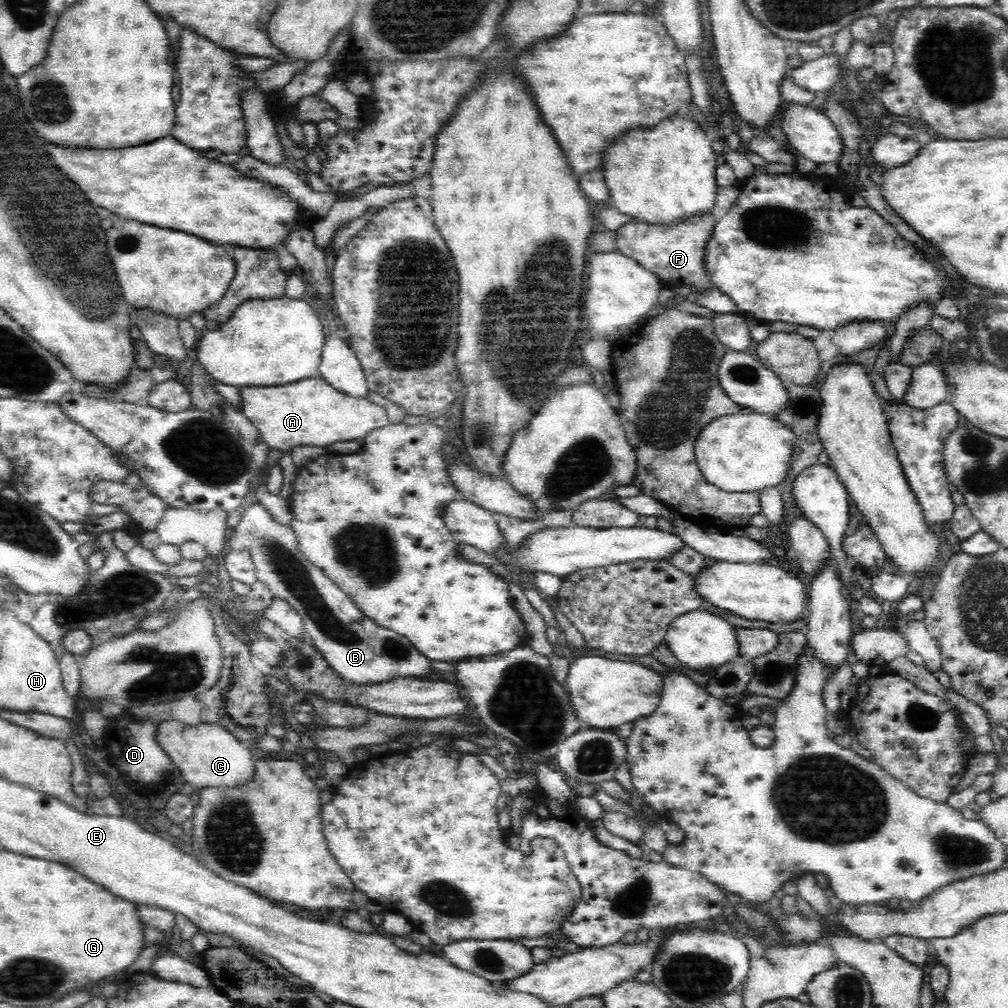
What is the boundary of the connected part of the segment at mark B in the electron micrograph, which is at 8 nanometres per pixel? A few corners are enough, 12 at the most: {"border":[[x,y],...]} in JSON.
{"border":[[254,500],[227,544],[346,681],[438,676]]}

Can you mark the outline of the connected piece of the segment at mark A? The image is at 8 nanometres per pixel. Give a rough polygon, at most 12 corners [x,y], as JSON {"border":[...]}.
{"border":[[322,377],[240,389],[242,412],[283,453],[295,447],[364,440],[386,410]]}

